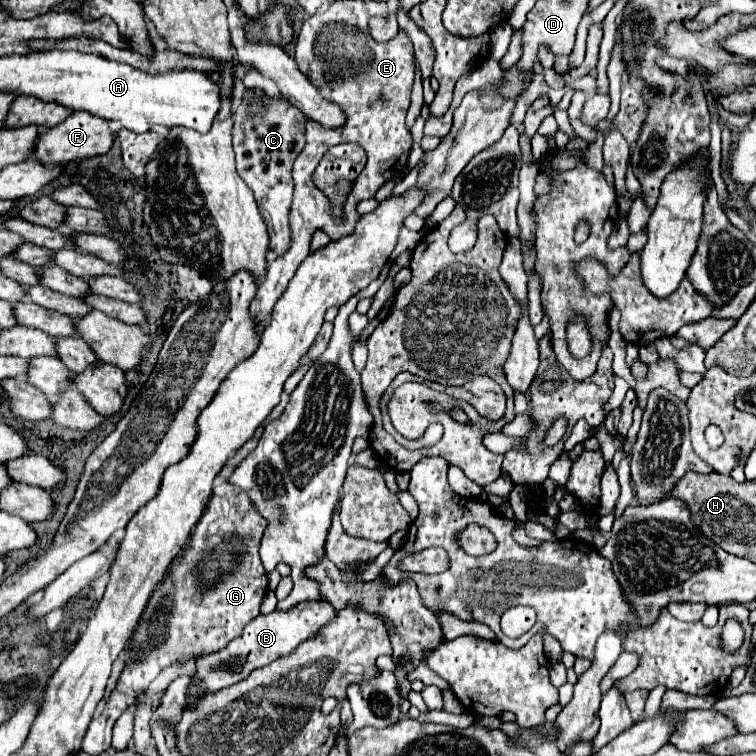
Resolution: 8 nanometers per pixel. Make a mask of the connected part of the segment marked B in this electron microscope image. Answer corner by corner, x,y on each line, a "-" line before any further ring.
309,600
309,602
301,602
295,608
291,608
289,612
271,612
271,614
259,614
251,624
247,624
247,628
243,630
241,638
231,640
231,644
227,644
227,648
209,654
209,656
201,656
197,658
197,672
191,676
193,684
189,688
189,696
191,694
201,694
201,692
217,692
221,688
227,688
243,678
247,678
251,674
251,670
261,668
271,664
273,660
287,656
291,652
295,652
295,648
303,642
303,640
311,640
319,634
319,630
323,626
329,624
329,620
335,618
335,608
327,602
327,600

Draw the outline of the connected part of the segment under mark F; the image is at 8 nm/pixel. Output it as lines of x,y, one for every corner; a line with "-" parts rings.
73,112
61,124
47,128
45,132
39,132
31,156
39,164
43,164
47,168
55,168
59,164
67,164
73,160
101,156
101,154
109,152
111,144
113,144
113,134
109,132
109,126
105,120
99,120
97,116
91,116
89,112

